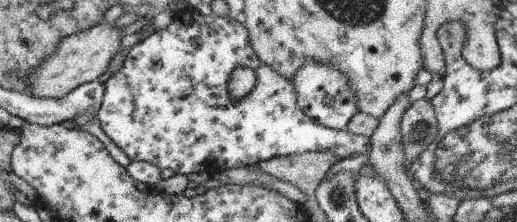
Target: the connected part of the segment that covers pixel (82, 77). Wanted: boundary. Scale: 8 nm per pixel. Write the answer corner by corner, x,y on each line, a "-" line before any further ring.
102,20
97,25
73,35
64,37
55,52
43,60
39,68
35,68
35,72
31,74
31,78
27,78
27,82
31,82
31,92
36,98
53,98
59,99
78,88
81,84
92,82
105,73
109,62
121,47
121,37
119,31
122,28
112,26
113,22

